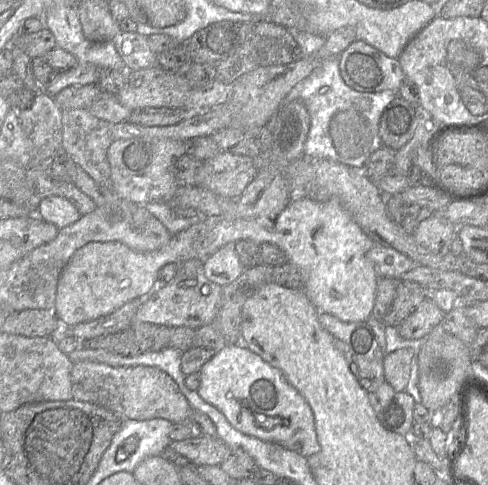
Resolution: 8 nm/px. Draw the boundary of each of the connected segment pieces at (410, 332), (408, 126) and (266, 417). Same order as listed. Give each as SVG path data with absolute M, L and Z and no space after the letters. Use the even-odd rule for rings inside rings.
M428 296L400 325L399 335L404 339L421 339L438 325L445 312Z
M397 96L382 112L379 122L381 145L395 151L403 147L415 129L415 107Z
M243 343L227 344L216 351L215 355L202 366L200 374L201 380L197 390L199 396L223 413L237 430L265 442L295 451L306 458L320 450L314 415L308 402L286 380L278 368L264 361Z

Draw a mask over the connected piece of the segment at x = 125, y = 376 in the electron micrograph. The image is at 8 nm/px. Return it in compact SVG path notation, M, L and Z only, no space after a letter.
M79 361L71 371L72 397L102 405L126 419L162 418L172 424L192 423L193 409L172 377L156 367L113 367L93 361Z

